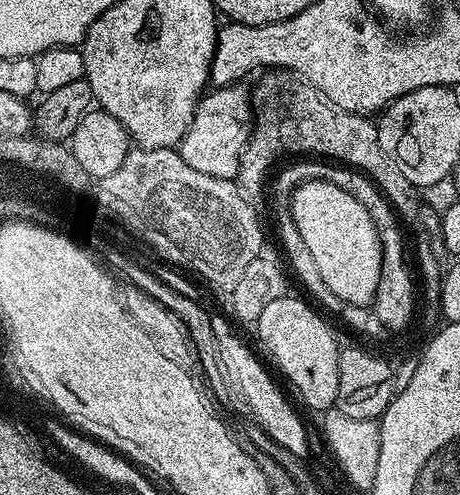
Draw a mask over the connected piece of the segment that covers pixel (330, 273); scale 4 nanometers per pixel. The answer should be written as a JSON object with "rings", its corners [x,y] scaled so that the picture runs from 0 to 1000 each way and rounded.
{"rings":[[[678,362],[646,376],[630,422],[704,570],[746,614],[811,614],[830,566],[830,489],[809,438],[774,398],[709,364]]]}

